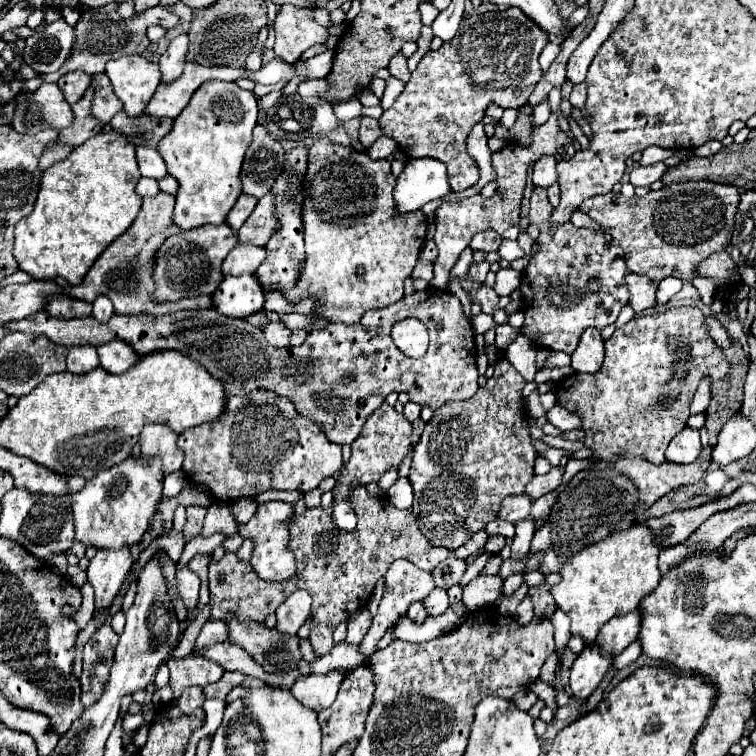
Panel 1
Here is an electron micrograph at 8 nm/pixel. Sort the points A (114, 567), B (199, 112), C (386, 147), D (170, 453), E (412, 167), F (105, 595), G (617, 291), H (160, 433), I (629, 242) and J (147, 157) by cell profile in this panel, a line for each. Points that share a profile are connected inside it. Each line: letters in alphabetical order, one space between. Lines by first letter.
A F
B
C
D H
E
G
I
J

